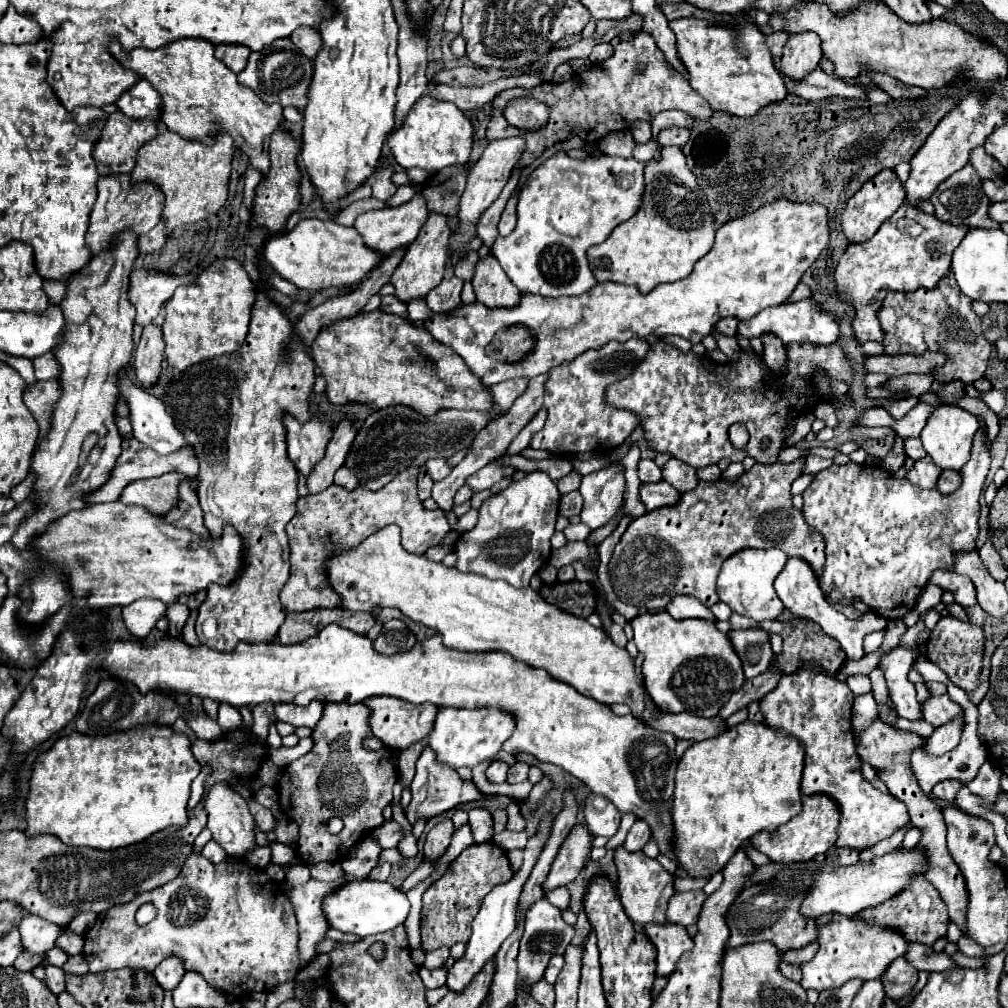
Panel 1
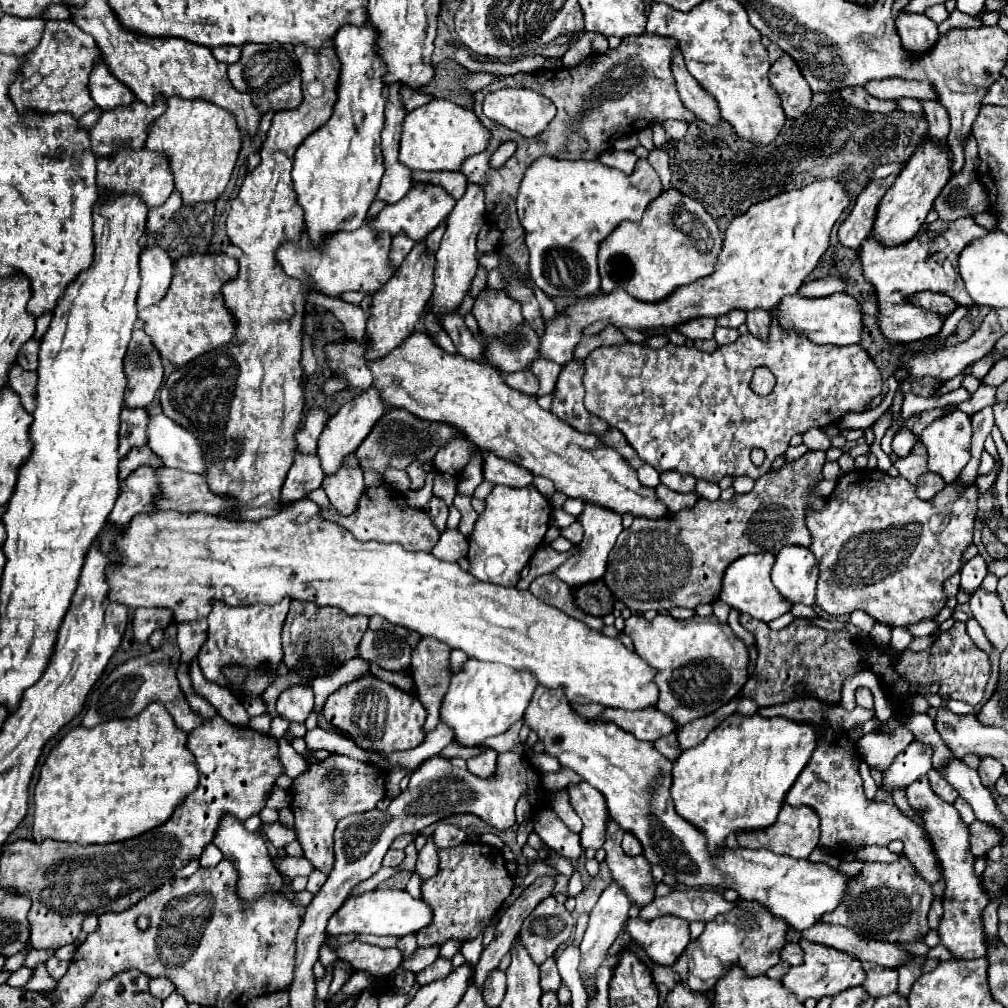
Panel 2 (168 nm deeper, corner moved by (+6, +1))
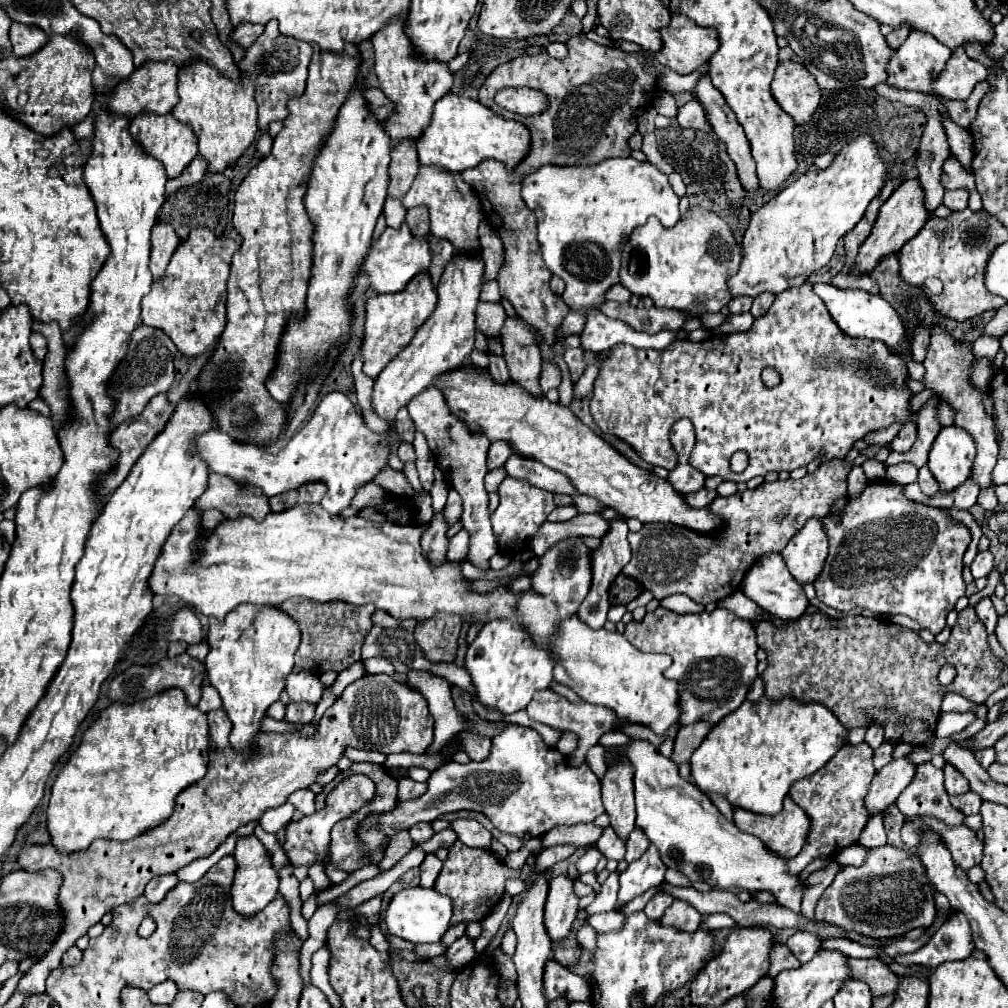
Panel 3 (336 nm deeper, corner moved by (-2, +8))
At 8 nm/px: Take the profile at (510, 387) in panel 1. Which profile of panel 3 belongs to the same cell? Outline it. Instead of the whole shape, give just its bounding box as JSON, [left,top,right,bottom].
[540,362,562,392]

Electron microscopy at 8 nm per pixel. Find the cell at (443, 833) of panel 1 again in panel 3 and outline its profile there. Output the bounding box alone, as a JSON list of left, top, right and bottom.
[420,854,442,888]

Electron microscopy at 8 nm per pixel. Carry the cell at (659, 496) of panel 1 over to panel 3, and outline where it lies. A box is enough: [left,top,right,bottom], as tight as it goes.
[684,488,716,508]

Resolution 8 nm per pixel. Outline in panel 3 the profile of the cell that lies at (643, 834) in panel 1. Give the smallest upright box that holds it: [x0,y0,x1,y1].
[626,828,650,862]

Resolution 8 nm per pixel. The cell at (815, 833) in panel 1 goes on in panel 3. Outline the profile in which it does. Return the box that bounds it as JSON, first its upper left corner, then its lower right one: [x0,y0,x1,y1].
[734,796,810,860]

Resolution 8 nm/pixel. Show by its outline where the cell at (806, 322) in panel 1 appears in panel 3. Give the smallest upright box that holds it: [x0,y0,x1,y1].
[814,284,924,380]

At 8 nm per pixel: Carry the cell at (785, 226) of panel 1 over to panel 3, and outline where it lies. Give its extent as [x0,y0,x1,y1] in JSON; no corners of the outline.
[728,136,888,298]

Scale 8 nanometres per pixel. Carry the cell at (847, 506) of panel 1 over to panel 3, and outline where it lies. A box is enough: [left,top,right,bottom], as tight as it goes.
[814,482,970,634]

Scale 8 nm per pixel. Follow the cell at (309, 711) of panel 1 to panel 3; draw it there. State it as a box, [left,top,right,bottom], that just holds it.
[286,670,324,704]

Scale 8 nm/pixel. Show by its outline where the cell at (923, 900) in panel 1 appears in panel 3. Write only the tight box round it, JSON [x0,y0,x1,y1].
[816,846,936,938]

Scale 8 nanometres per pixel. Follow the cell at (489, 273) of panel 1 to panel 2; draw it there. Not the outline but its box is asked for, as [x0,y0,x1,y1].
[472,287,522,337]

